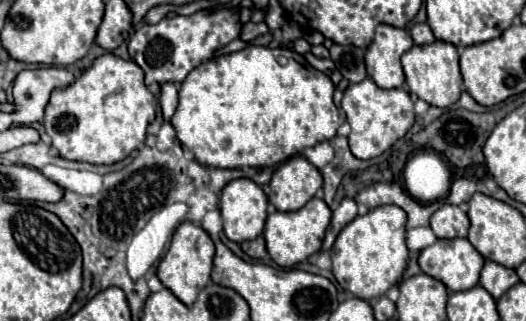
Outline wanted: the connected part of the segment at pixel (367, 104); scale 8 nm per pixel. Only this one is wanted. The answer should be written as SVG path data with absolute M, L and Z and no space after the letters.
M370 78L358 84L350 84L346 88L344 98L342 98L342 110L346 112L346 120L352 126L352 132L348 136L350 150L360 160L380 156L396 140L400 140L414 124L414 104L412 104L410 94L402 88L382 90Z

